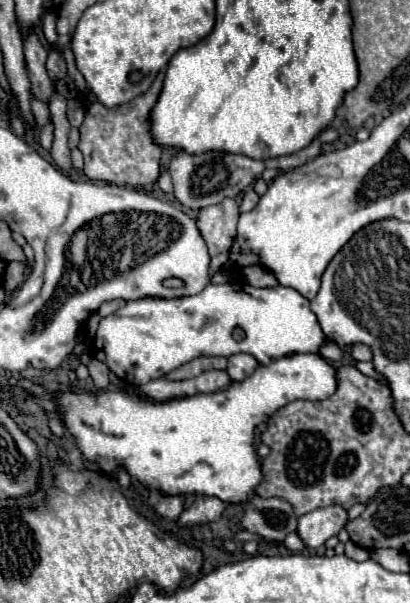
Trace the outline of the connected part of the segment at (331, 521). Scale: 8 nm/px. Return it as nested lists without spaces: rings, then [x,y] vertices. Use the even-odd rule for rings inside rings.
[[[326,506],[312,510],[298,518],[298,536],[310,548],[322,546],[330,536],[336,536],[348,520],[348,514],[340,506]]]

